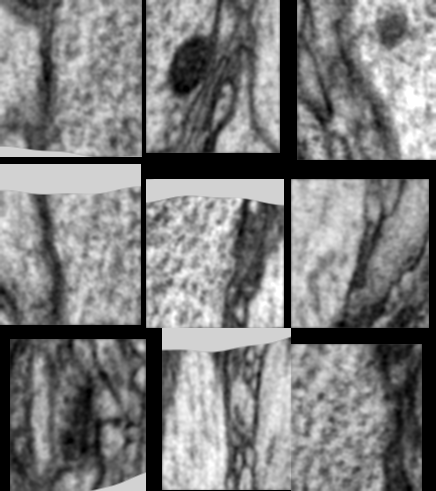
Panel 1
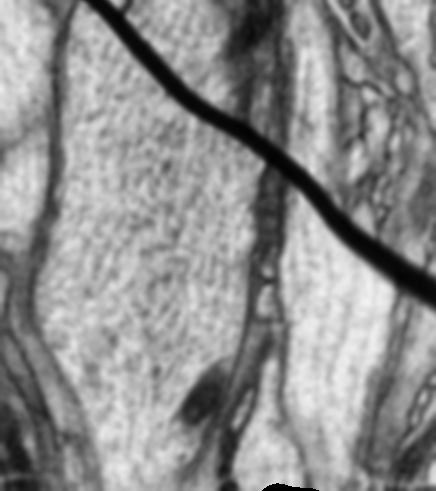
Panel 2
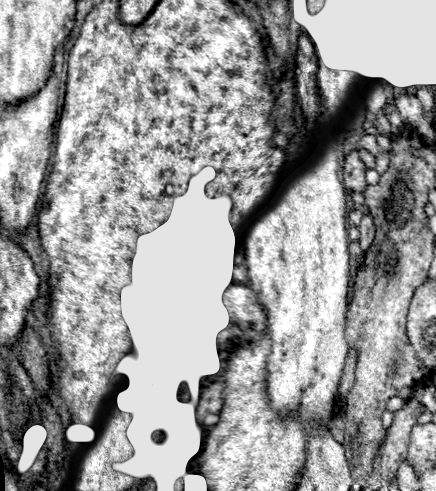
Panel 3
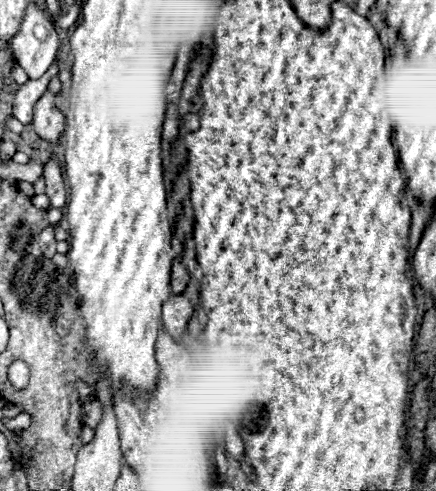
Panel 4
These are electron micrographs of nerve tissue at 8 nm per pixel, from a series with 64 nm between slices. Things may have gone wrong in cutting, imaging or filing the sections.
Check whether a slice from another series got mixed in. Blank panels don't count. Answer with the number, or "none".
none

